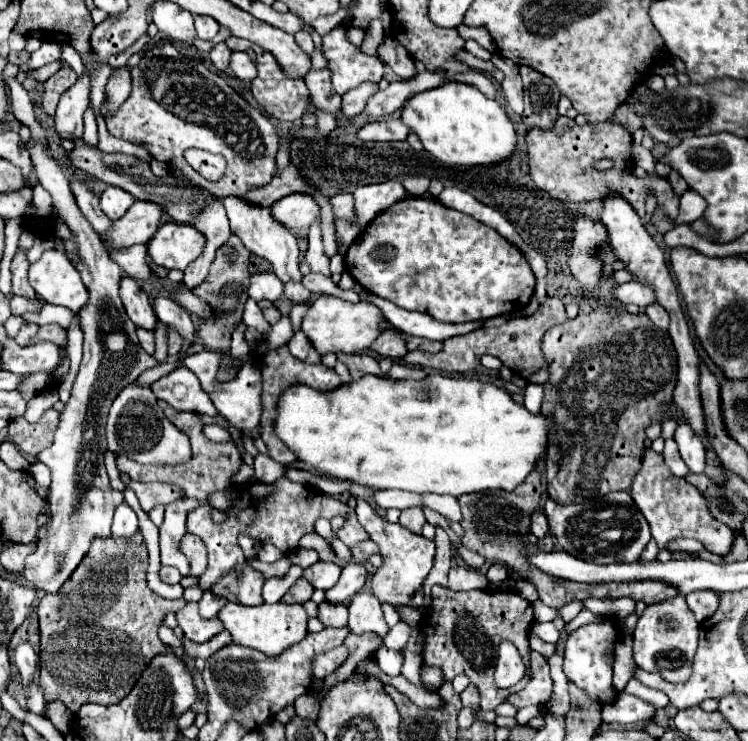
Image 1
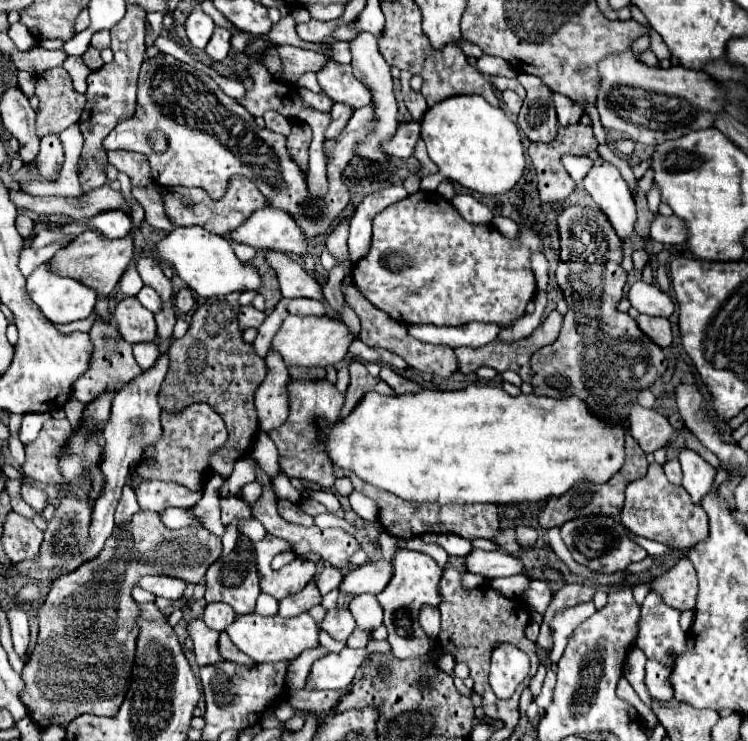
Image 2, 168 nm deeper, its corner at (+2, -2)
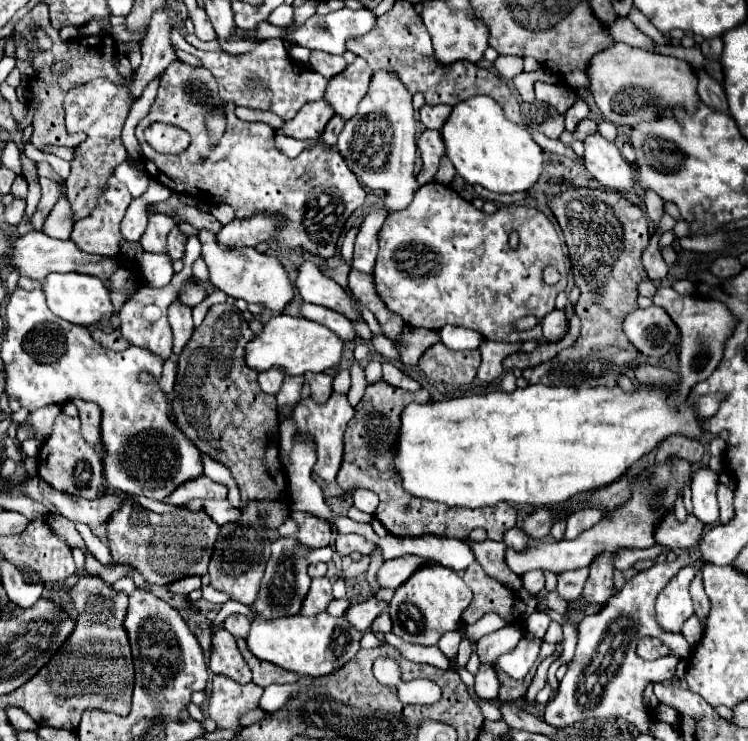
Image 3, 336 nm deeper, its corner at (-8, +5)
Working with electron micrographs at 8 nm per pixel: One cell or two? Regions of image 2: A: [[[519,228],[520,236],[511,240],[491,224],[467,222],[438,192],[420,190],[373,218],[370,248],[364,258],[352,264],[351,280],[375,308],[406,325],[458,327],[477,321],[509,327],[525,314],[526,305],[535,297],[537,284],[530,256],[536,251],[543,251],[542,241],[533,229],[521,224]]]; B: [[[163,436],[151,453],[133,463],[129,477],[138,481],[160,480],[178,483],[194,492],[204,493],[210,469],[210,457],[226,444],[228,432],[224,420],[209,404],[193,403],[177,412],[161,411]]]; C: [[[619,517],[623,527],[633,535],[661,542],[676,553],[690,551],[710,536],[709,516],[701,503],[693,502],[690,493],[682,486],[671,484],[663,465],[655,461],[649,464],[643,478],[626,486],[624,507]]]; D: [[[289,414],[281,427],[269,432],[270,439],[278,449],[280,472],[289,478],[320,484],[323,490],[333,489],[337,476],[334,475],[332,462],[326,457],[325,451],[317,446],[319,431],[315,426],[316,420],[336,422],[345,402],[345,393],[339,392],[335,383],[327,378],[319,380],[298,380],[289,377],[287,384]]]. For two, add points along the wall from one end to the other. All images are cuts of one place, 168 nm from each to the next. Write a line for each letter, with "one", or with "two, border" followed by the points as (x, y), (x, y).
A: one
B: one
C: one
D: one

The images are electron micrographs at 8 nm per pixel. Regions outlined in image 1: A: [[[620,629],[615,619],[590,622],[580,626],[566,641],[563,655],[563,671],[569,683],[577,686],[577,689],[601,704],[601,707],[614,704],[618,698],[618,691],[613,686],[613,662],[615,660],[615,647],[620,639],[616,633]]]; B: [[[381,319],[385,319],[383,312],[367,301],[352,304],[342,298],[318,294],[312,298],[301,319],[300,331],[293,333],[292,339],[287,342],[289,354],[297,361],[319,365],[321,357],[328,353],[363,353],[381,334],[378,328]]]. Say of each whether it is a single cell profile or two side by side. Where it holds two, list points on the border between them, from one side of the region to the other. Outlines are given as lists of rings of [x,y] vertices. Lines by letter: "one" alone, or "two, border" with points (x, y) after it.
A: one
B: two, border (300, 332), (304, 334), (320, 357)

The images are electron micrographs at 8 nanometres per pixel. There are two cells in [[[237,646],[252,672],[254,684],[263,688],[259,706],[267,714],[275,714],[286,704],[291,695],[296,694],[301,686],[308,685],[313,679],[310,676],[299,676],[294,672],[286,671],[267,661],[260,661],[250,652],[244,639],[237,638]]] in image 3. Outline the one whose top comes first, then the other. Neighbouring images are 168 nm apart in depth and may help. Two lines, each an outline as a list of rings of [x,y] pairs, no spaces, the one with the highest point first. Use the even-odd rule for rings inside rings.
[[[237,638],[238,650],[244,661],[248,664],[250,672],[252,672],[253,682],[259,685],[260,688],[268,687],[272,684],[285,685],[296,683],[301,679],[301,676],[294,672],[286,671],[276,665],[267,663],[267,661],[260,661],[250,652],[247,642],[244,639]]]
[[[301,676],[301,679],[296,683],[277,685],[272,684],[263,688],[263,694],[260,696],[259,706],[267,714],[275,714],[278,709],[286,704],[289,697],[296,694],[301,686],[306,686],[312,681],[310,676]]]

